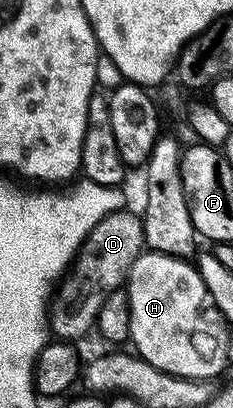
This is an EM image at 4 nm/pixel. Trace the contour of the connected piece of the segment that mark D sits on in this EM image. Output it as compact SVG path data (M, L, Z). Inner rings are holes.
M122 209L112 211L107 217L103 217L103 221L99 221L99 225L95 225L95 229L91 229L84 245L77 250L77 258L73 260L69 270L58 282L51 296L49 330L58 340L78 341L77 339L83 338L88 331L92 332L97 322L99 305L103 305L103 301L113 291L122 290L123 284L129 278L131 265L146 250L145 234L143 233L141 221L142 216L140 214L132 215L129 209Z

